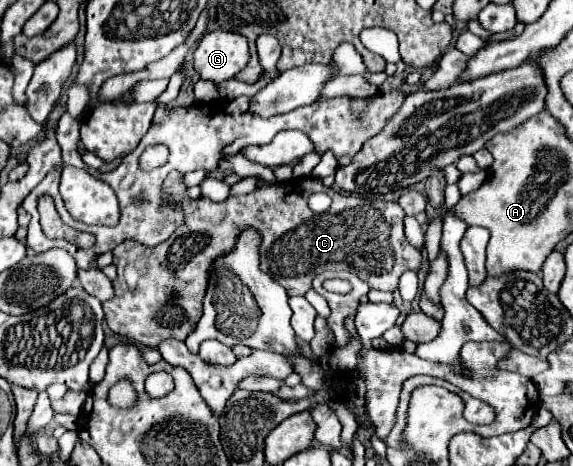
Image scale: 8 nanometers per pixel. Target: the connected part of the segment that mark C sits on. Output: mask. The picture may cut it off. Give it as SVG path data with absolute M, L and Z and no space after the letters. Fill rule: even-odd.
M173 171L163 184L164 198L170 198L174 204L186 208L186 224L170 236L158 248L142 248L128 240L114 248L114 266L118 270L118 278L114 280L116 296L102 304L104 318L108 328L114 334L120 334L136 344L144 344L156 348L166 338L186 340L186 336L196 328L202 316L202 298L206 292L206 276L214 256L228 252L234 246L238 228L254 226L260 230L264 242L260 248L260 266L268 272L280 286L286 288L288 294L306 294L312 278L324 270L348 270L368 282L370 288L394 292L398 288L398 278L406 270L420 268L420 252L406 240L404 236L404 212L396 202L386 200L366 200L358 196L346 196L336 188L326 188L316 178L292 178L280 184L266 184L258 180L258 190L252 194L228 198L224 202L212 202L210 198L190 198L187 186L182 182L183 174ZM314 192L326 192L332 198L332 206L324 214L316 214L308 208L308 196Z

